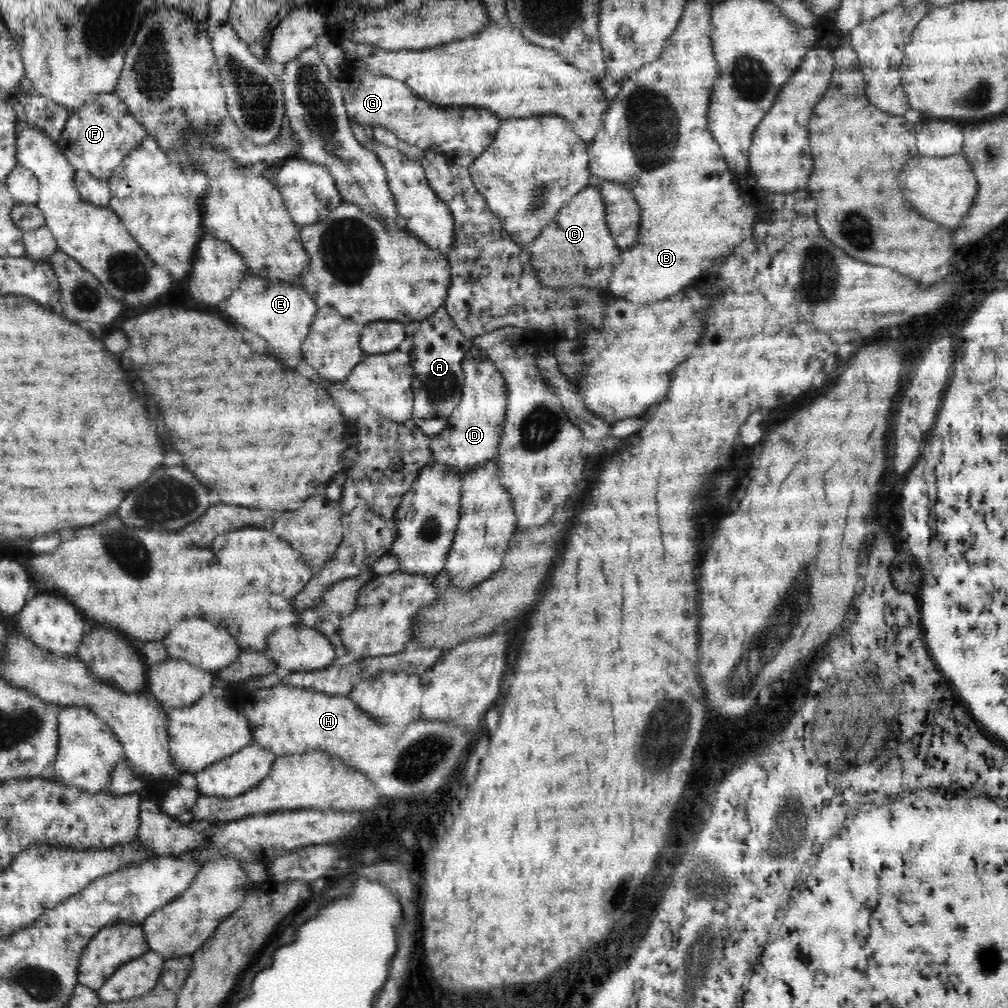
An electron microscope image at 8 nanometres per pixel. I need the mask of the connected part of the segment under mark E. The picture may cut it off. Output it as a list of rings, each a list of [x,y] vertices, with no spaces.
[[[247,274],[241,280],[232,296],[220,304],[220,310],[226,312],[234,322],[266,338],[268,346],[272,350],[276,348],[280,360],[290,368],[296,368],[298,360],[302,360],[300,346],[302,340],[308,336],[312,318],[316,314],[315,303],[302,286],[252,274]]]

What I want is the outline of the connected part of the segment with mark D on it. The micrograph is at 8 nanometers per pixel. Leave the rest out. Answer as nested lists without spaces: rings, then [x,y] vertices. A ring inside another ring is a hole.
[[[472,345],[464,353],[462,371],[465,381],[459,405],[450,415],[448,426],[440,434],[430,435],[430,456],[434,455],[435,458],[430,463],[450,466],[460,473],[460,477],[482,461],[496,458],[507,410],[504,375],[488,358],[488,354]]]

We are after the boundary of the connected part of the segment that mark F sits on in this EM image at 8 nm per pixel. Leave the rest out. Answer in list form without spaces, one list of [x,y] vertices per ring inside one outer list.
[[[100,93],[91,101],[71,110],[64,130],[57,140],[57,145],[72,166],[76,169],[86,169],[94,178],[108,180],[116,166],[140,146],[147,138],[143,124],[130,114],[128,107],[116,93]]]

